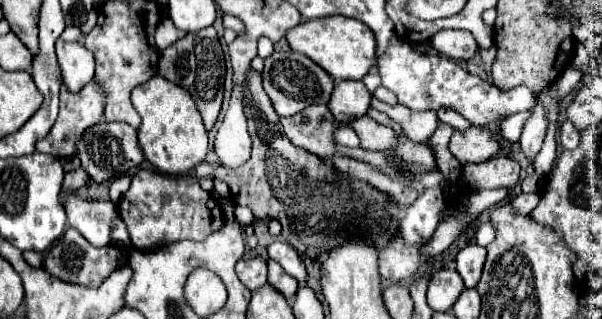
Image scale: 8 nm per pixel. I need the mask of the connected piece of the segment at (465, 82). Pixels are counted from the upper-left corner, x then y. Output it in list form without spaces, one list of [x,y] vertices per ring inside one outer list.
[[[398,36],[390,40],[386,56],[380,58],[378,66],[380,66],[382,86],[394,92],[400,104],[412,110],[438,110],[440,106],[448,106],[458,114],[462,114],[470,124],[478,126],[486,126],[510,114],[530,110],[536,102],[536,94],[532,90],[526,90],[526,86],[502,92],[494,84],[468,74],[454,60],[444,60],[440,56],[424,56],[414,52],[410,44],[402,42],[402,38]]]

